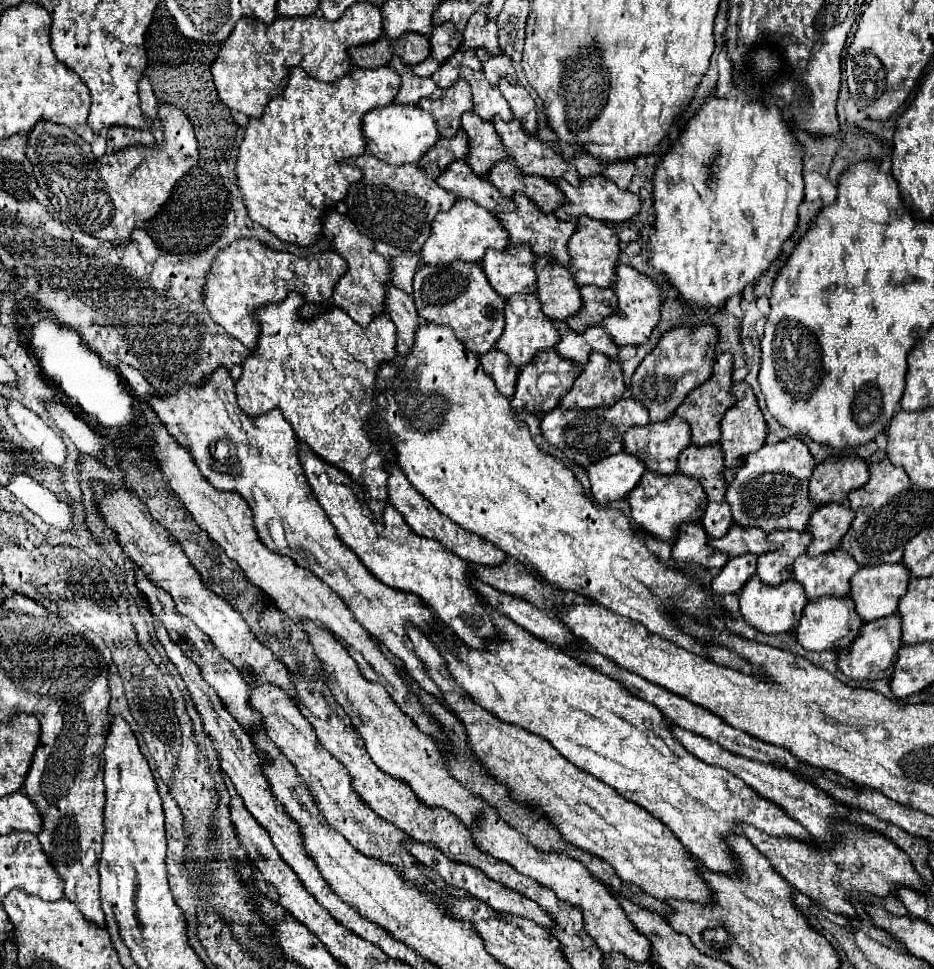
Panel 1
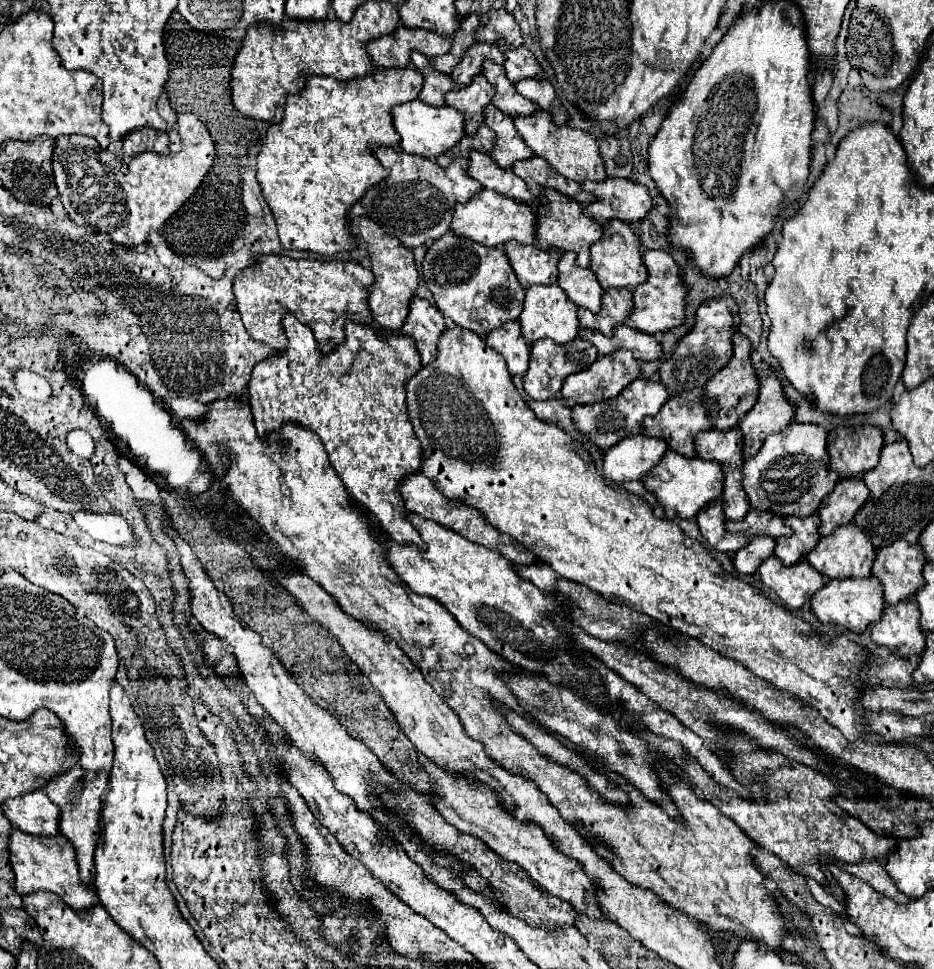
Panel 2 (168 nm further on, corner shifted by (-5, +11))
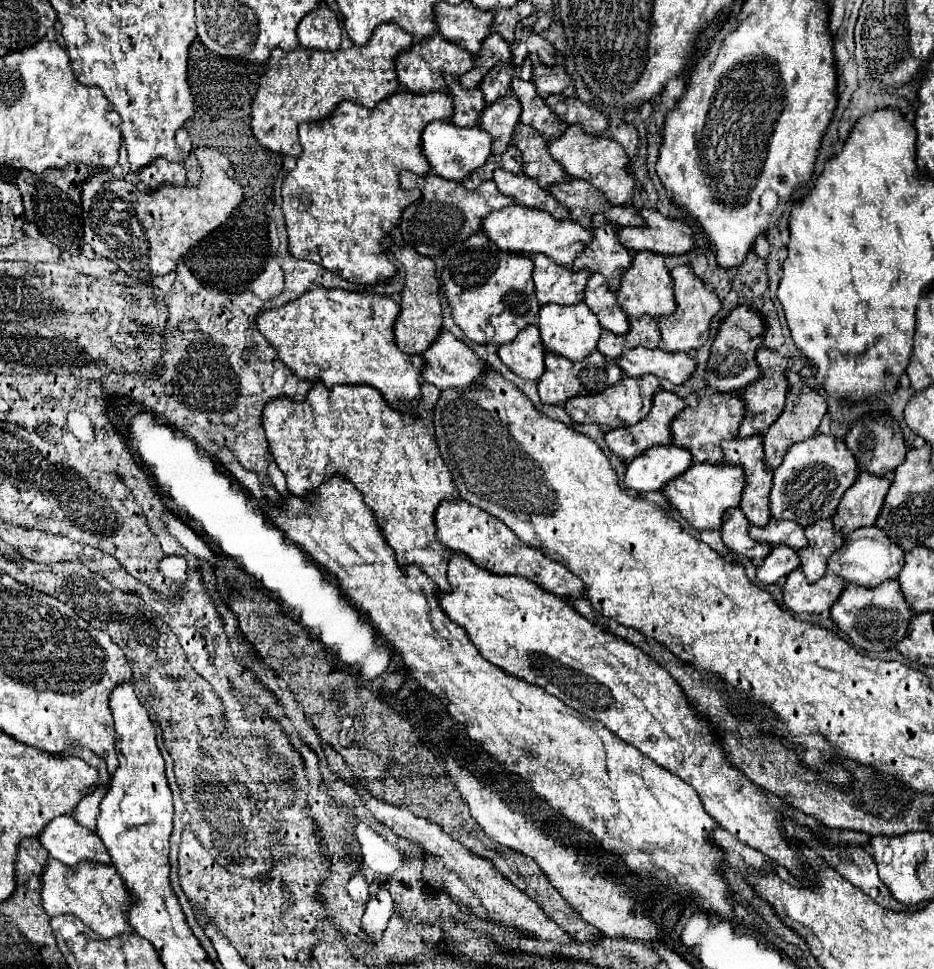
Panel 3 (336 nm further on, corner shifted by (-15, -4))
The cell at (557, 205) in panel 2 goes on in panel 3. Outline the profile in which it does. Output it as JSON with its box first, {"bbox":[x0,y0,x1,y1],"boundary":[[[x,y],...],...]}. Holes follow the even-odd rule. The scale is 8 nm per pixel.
{"bbox":[571,215,633,291],"boundary":[[[601,215],[593,217],[597,225],[601,225],[601,219],[603,227],[593,229],[593,241],[573,261],[571,269],[589,269],[591,273],[601,273],[607,277],[611,291],[617,291],[623,271],[627,271],[627,267],[631,265],[633,253],[621,245],[615,225],[611,225]]]}

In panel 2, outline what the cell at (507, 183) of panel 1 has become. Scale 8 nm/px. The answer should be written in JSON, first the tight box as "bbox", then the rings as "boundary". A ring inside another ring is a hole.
{"bbox":[511,156,553,192],"boundary":[[[533,156],[529,160],[517,160],[511,166],[511,172],[515,176],[519,176],[521,180],[525,180],[525,184],[529,186],[531,192],[535,192],[537,188],[545,188],[545,180],[549,176],[553,176],[553,168],[537,156]]]}

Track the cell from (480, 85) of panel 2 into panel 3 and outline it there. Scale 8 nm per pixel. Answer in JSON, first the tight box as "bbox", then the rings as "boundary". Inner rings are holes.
{"bbox":[479,95,521,155],"boundary":[[[515,95],[503,97],[493,105],[485,107],[479,119],[479,127],[493,137],[493,153],[499,155],[507,151],[507,147],[511,145],[513,131],[519,123],[519,117],[521,117],[521,103],[519,99],[515,99]]]}

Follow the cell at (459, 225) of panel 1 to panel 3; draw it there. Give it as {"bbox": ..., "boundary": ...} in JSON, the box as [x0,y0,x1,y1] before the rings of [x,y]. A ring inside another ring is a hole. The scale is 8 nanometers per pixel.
{"bbox":[483,205,591,265],"boundary":[[[511,205],[499,211],[493,211],[483,219],[483,231],[489,235],[489,239],[501,249],[511,251],[517,255],[531,255],[531,253],[545,253],[549,259],[553,259],[559,265],[571,265],[577,255],[591,243],[591,231],[583,229],[577,221],[571,219],[555,219],[547,211],[533,209],[527,205]]]}

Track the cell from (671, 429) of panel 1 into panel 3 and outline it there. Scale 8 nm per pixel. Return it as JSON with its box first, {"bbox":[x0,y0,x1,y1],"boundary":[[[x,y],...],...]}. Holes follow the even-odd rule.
{"bbox":[671,391,745,465],"boundary":[[[739,391],[705,395],[699,399],[699,405],[695,409],[687,407],[673,419],[673,423],[671,423],[673,441],[671,443],[689,449],[693,453],[695,463],[721,465],[725,461],[723,451],[721,451],[721,441],[737,437],[743,415],[745,415],[745,403],[743,403]]]}

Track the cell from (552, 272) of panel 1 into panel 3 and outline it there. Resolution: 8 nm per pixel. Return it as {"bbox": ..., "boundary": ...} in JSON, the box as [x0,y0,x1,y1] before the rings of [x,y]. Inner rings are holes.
{"bbox":[585,273,629,333],"boundary":[[[593,273],[585,287],[585,303],[589,309],[599,317],[603,329],[613,333],[627,333],[629,331],[629,317],[619,307],[615,293],[609,289],[609,283],[603,275]]]}

